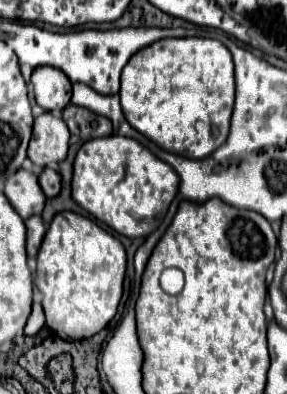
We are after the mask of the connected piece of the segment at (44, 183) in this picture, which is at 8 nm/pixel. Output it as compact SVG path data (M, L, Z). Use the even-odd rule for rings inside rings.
M45 167L39 173L39 185L41 185L41 189L43 189L43 193L47 197L55 197L61 191L61 177L59 177L59 173L55 169Z

